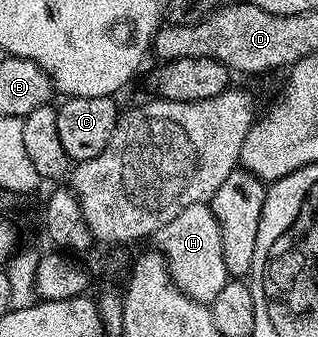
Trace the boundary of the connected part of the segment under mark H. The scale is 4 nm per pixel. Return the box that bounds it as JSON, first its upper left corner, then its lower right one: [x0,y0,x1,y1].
[154,203,230,304]

